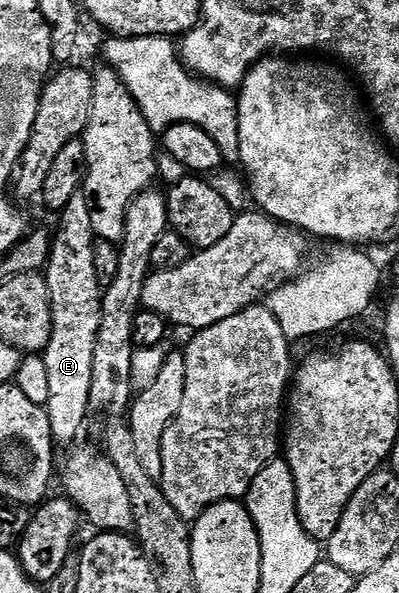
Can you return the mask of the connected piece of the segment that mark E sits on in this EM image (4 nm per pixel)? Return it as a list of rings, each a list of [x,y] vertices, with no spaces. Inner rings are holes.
[[[83,192],[76,193],[66,207],[59,210],[60,222],[56,233],[51,234],[48,250],[48,264],[43,274],[48,284],[48,301],[52,305],[52,334],[50,343],[44,348],[42,358],[45,361],[47,382],[50,383],[49,401],[46,406],[50,419],[52,440],[57,446],[71,446],[76,436],[84,429],[84,420],[90,414],[90,378],[94,376],[94,343],[98,339],[100,322],[100,298],[102,287],[98,275],[94,272],[94,243],[98,240],[94,223],[90,223],[90,205]]]

